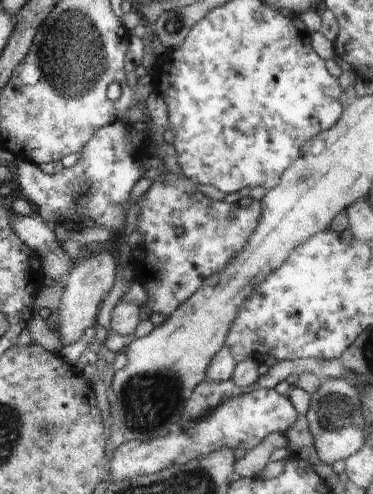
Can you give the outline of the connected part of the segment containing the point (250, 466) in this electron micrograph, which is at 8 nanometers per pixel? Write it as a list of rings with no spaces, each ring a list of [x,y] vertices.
[[[273,432],[268,434],[266,438],[258,445],[253,448],[247,456],[243,459],[238,459],[235,462],[235,472],[241,478],[256,478],[260,477],[263,468],[270,461],[270,456],[276,448],[284,448],[288,444],[288,439],[285,434],[280,434],[279,432]]]

